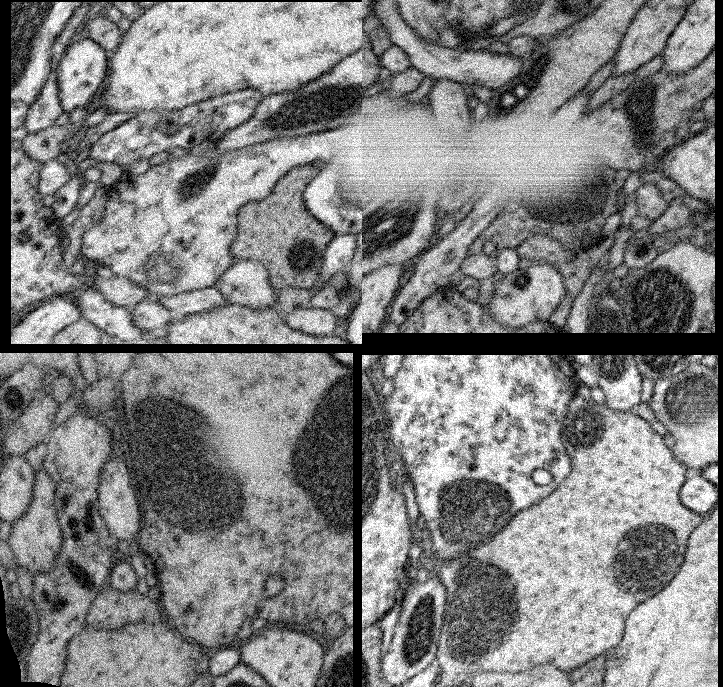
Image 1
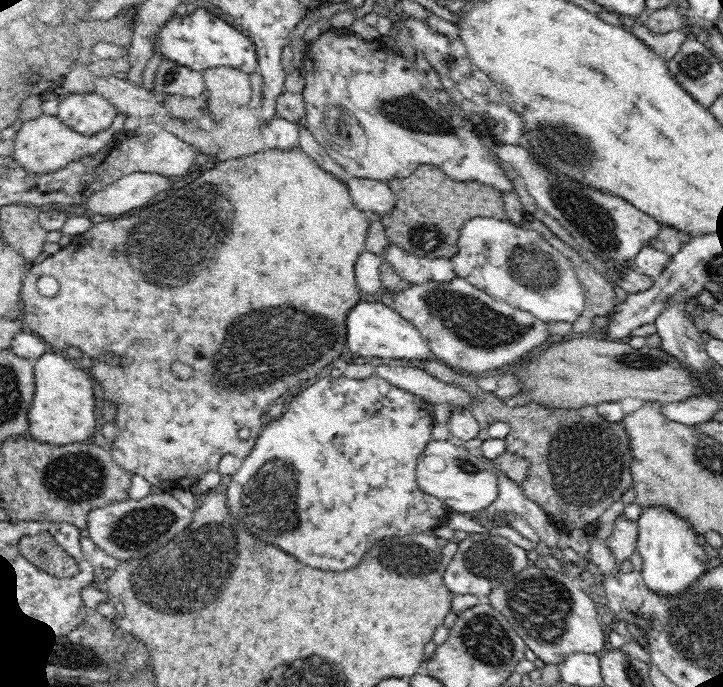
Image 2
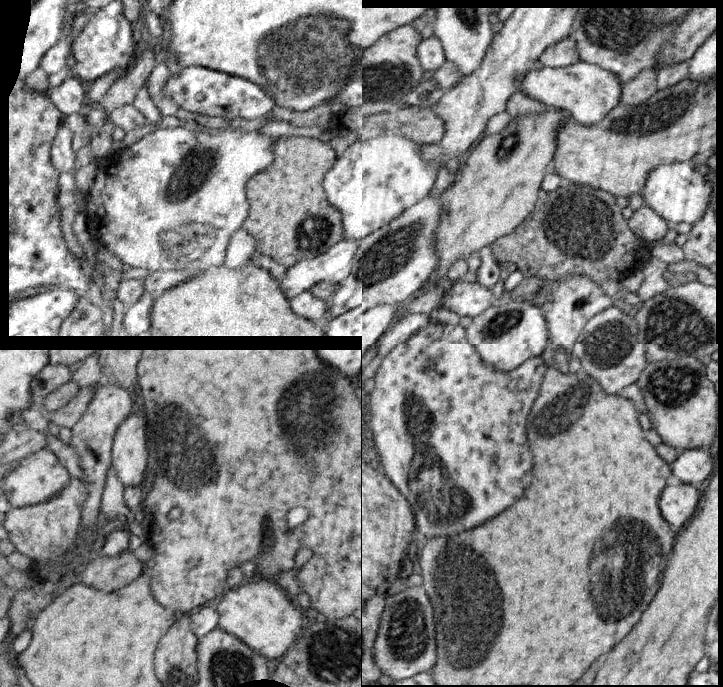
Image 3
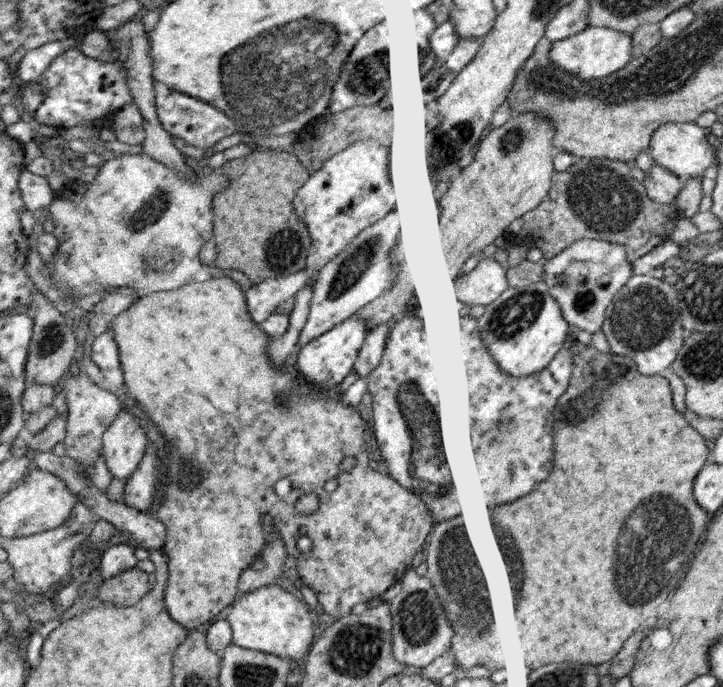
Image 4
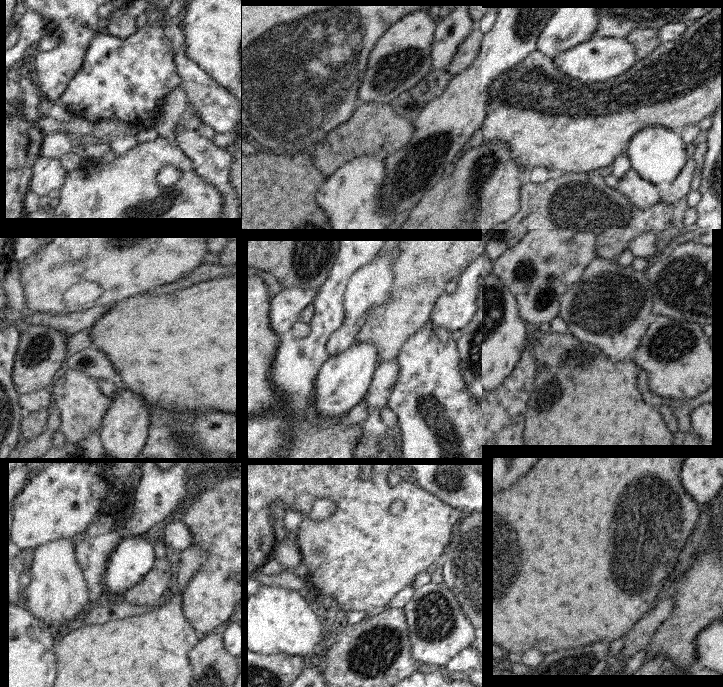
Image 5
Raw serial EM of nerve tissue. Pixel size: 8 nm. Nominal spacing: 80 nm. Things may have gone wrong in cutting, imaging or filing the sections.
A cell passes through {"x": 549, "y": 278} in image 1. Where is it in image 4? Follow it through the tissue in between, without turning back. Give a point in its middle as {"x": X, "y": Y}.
{"x": 524, "y": 329}

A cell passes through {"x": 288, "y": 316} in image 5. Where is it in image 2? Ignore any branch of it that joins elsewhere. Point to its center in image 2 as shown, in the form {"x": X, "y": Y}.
{"x": 414, "y": 272}

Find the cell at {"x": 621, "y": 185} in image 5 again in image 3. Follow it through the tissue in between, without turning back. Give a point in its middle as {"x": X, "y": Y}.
{"x": 647, "y": 223}

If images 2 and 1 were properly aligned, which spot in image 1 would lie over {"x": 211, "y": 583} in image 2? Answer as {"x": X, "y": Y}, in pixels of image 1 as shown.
{"x": 501, "y": 580}

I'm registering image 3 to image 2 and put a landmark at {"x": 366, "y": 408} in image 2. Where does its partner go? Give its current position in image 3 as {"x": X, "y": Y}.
{"x": 416, "y": 369}

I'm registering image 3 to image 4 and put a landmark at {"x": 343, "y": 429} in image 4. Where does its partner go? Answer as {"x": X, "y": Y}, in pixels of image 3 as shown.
{"x": 345, "y": 430}

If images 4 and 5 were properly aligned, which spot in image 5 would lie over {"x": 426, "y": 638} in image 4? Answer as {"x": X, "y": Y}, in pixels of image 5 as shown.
{"x": 441, "y": 639}

